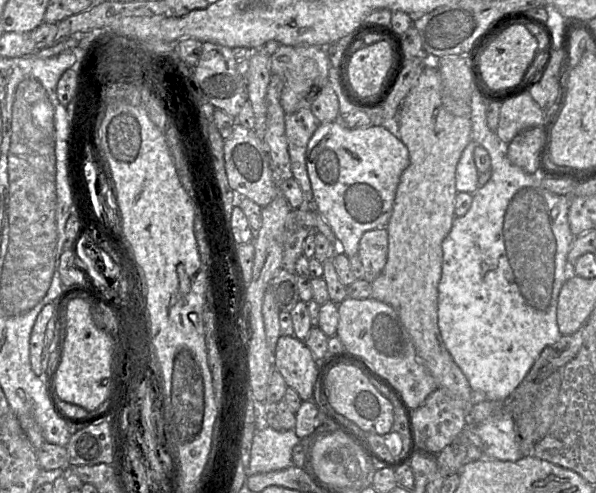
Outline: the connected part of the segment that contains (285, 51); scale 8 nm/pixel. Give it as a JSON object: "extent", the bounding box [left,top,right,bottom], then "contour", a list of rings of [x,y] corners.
{"extent":[270,45,334,114],"contour":[[[282,45],[270,57],[271,74],[284,77],[284,87],[280,103],[285,114],[310,108],[313,99],[323,86],[331,83],[334,70],[326,53],[326,47],[318,46],[288,46]]]}

